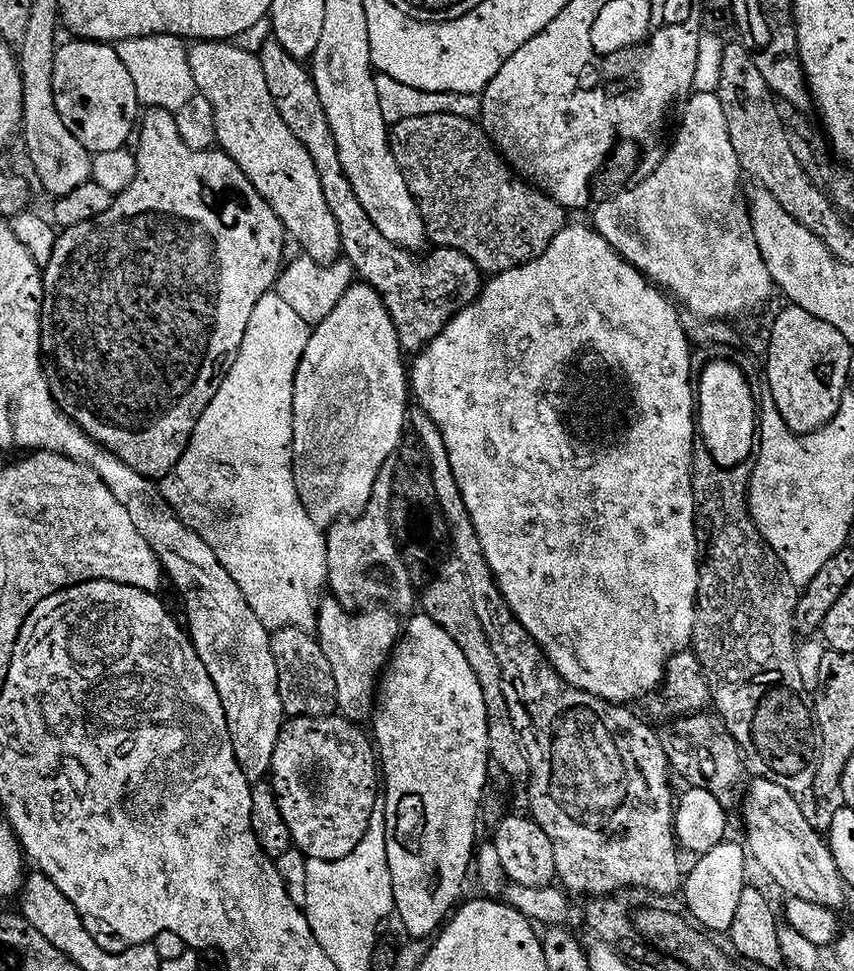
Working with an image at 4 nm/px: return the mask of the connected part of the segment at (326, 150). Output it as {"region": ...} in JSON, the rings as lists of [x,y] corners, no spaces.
{"region":[[[270,38],[262,50],[259,49],[258,55],[266,77],[266,86],[270,89],[270,96],[274,99],[282,120],[314,158],[323,193],[326,194],[327,205],[330,206],[331,213],[334,214],[339,224],[341,249],[344,250],[348,246],[348,236],[372,236],[372,232],[378,232],[378,228],[370,221],[366,210],[362,209],[357,195],[353,192],[353,187],[350,186],[349,179],[344,174],[337,143],[334,141],[329,119],[326,118],[321,96],[318,94],[311,73],[301,61],[288,54],[274,38]]]}

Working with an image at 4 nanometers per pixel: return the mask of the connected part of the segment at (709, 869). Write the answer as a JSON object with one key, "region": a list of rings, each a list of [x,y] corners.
{"region":[[[728,840],[701,855],[695,862],[697,863],[686,882],[684,880],[682,884],[686,906],[693,916],[691,919],[705,931],[729,933],[742,894],[748,887],[748,881],[746,881],[747,849],[741,843],[738,845]]]}

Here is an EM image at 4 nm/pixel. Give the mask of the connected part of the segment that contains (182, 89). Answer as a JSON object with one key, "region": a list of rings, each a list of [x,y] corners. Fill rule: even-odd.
{"region":[[[140,37],[119,41],[115,45],[115,57],[127,77],[133,82],[134,92],[142,104],[151,110],[166,109],[177,114],[197,95],[199,88],[189,64],[187,45],[178,38]]]}

